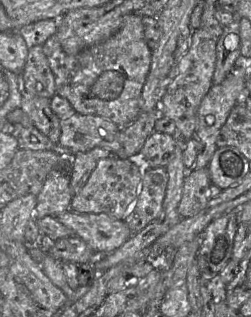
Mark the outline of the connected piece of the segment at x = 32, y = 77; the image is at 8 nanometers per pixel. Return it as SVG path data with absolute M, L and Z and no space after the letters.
M36 45L29 49L22 76L25 92L49 99L57 94L54 74L43 52L42 45Z

